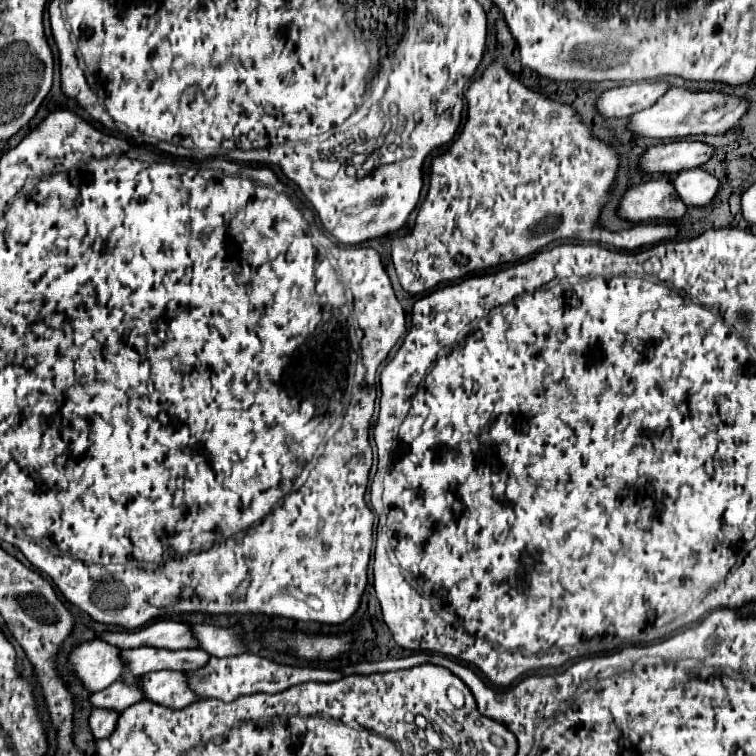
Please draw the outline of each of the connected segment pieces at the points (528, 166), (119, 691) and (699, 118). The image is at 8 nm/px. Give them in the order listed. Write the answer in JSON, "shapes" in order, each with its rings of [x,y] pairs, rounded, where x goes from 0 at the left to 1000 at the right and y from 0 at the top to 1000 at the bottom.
{"shapes":[[[[653,83],[648,91],[640,94],[640,99],[630,110],[624,110],[619,115],[616,131],[619,131],[619,157],[614,163],[611,179],[595,192],[595,197],[590,202],[574,208],[571,229],[569,229],[569,250],[566,250],[566,258],[563,258],[563,263],[561,263],[561,269],[558,269],[558,274],[553,279],[548,303],[540,308],[540,313],[524,313],[519,319],[519,348],[524,353],[524,364],[526,364],[529,377],[532,377],[534,385],[540,385],[545,390],[556,390],[556,388],[563,388],[563,385],[574,382],[577,377],[606,372],[606,369],[616,366],[622,358],[635,358],[635,356],[648,356],[648,353],[659,353],[659,351],[669,351],[669,348],[683,348],[683,345],[704,337],[714,327],[722,327],[725,321],[738,319],[738,316],[765,316],[765,319],[778,319],[778,321],[794,321],[796,319],[796,321],[810,324],[815,329],[836,332],[836,329],[862,324],[862,321],[870,321],[870,319],[892,316],[896,311],[897,302],[894,295],[892,296],[890,294],[873,296],[845,295],[833,300],[833,303],[828,303],[828,306],[815,306],[815,308],[807,308],[807,306],[791,300],[788,292],[791,292],[794,271],[804,261],[810,237],[812,237],[812,231],[817,226],[817,208],[802,189],[796,189],[791,184],[783,184],[778,168],[767,163],[759,144],[754,144],[749,139],[741,139],[741,136],[733,136],[733,134],[725,134],[718,124],[696,118],[661,83]]],[[[153,901],[151,906],[122,917],[116,927],[122,935],[148,938],[148,940],[161,943],[167,935],[177,933],[185,925],[190,925],[190,922],[188,922],[188,917],[183,917],[183,911],[177,911],[177,906],[161,906],[159,901]]],[[[889,115],[862,142],[839,149],[831,157],[828,171],[833,171],[841,181],[905,184],[905,181],[913,181],[913,179],[958,176],[966,168],[971,168],[987,147],[989,147],[989,136],[979,128],[971,128],[971,126],[910,120],[910,118],[902,118],[902,115]]]]}

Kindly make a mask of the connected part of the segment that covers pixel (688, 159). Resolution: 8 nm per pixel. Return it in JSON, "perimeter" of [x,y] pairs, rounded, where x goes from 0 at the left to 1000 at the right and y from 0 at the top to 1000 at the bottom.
{"perimeter":[[[889,187],[857,194],[847,213],[844,224],[854,231],[865,229],[899,229],[907,224],[921,224],[942,208],[942,194],[926,187]]]}

